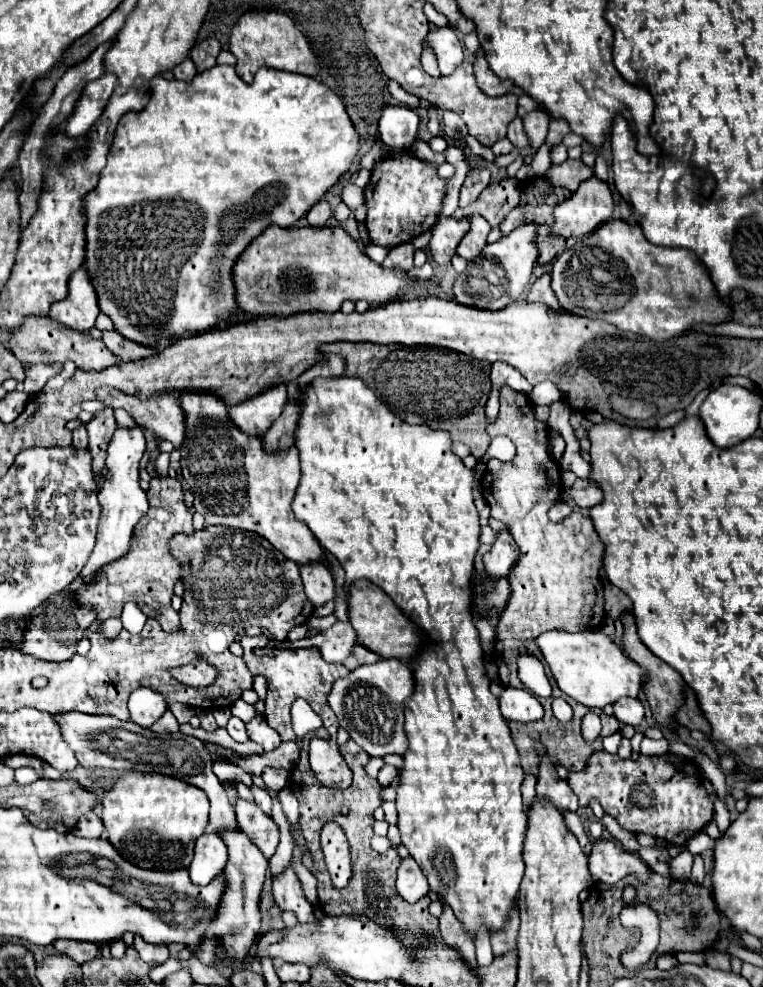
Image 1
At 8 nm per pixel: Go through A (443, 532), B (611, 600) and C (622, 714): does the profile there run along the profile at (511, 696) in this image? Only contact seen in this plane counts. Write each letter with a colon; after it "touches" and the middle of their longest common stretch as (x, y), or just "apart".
A: touches (500, 710)
B: apart
C: apart

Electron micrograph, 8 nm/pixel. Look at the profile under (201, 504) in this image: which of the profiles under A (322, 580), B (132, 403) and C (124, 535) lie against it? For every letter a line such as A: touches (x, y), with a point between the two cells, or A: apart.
A: touches (317, 562)
B: touches (185, 423)
C: apart

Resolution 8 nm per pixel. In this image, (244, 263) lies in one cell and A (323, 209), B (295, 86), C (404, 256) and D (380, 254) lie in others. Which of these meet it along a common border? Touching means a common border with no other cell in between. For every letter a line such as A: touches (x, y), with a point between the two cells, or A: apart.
A: touches (316, 226)
B: touches (242, 254)
C: touches (394, 267)
D: touches (371, 258)

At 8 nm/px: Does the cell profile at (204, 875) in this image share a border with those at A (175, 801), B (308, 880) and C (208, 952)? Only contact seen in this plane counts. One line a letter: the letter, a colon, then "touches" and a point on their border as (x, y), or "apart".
A: touches (193, 849)
B: apart
C: touches (226, 849)

